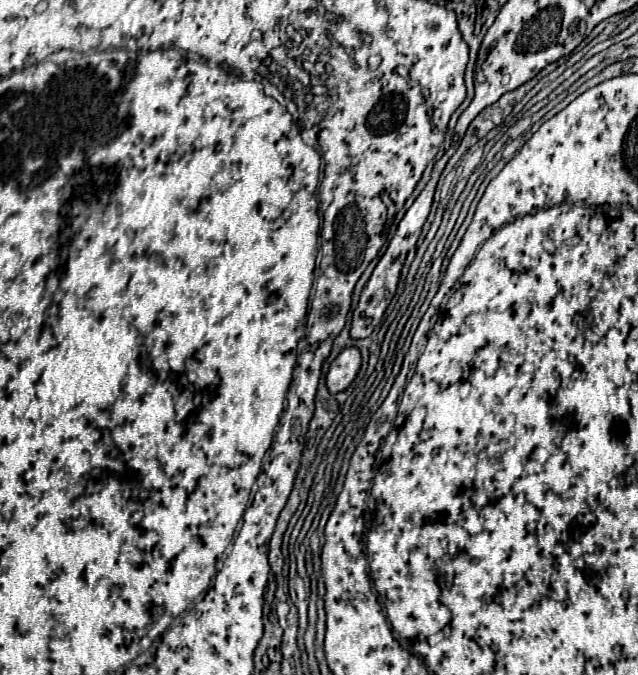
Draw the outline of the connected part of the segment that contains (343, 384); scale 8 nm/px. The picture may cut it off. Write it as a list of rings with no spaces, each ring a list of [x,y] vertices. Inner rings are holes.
[[[354,346],[344,348],[328,368],[328,374],[326,374],[328,392],[336,394],[336,392],[346,390],[350,386],[350,382],[356,378],[356,372],[360,370],[360,362],[362,360],[360,360],[358,348],[354,348]]]

